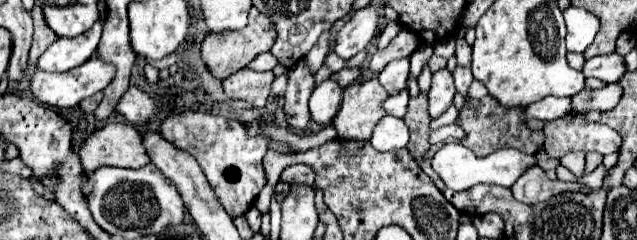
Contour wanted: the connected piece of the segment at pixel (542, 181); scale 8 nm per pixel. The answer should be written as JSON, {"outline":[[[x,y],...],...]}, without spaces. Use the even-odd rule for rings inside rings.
{"outline":[[[533,166],[523,174],[511,188],[515,200],[523,204],[537,204],[545,202],[551,196],[557,196],[561,192],[587,192],[591,190],[587,184],[581,182],[563,182],[563,180],[549,180],[545,172],[539,166]]]}

